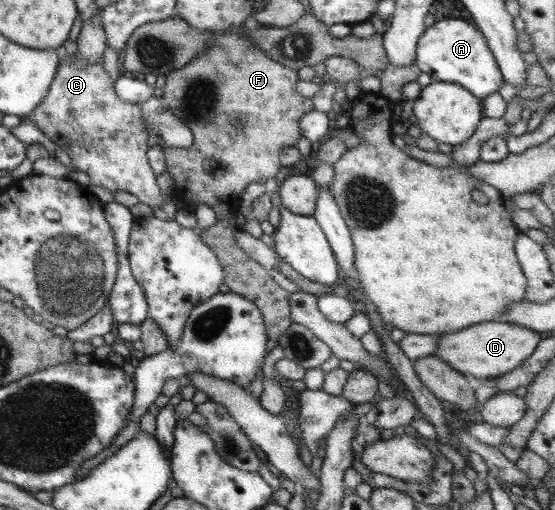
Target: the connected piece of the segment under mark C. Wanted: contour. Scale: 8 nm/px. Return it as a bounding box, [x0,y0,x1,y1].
[20,48,169,209]

